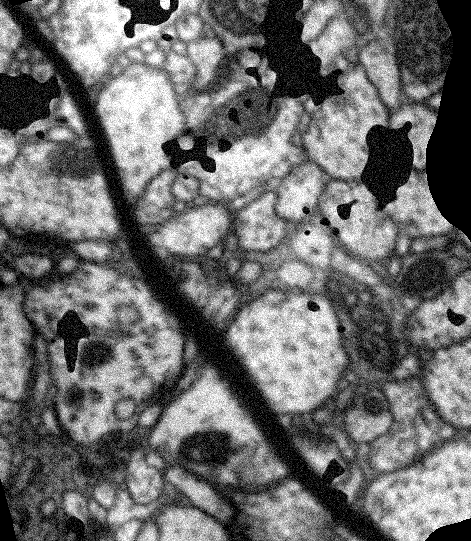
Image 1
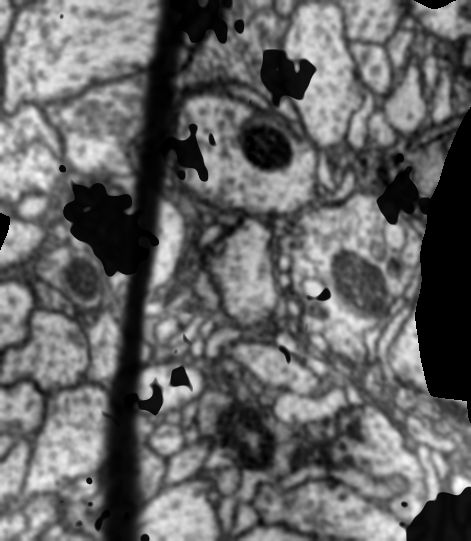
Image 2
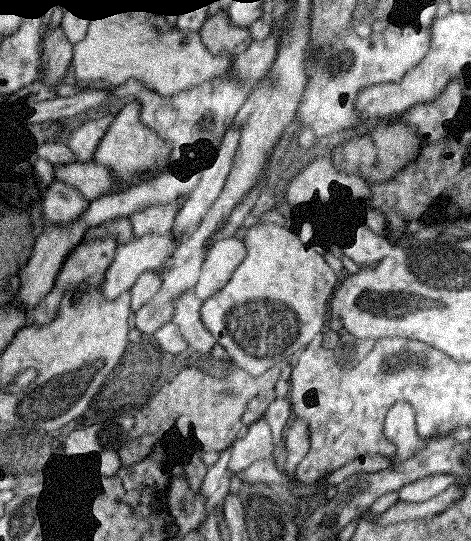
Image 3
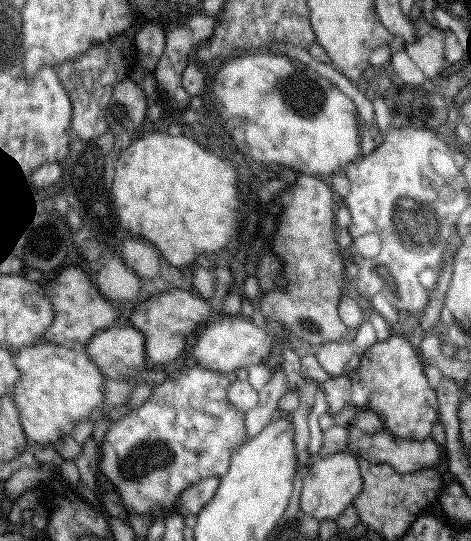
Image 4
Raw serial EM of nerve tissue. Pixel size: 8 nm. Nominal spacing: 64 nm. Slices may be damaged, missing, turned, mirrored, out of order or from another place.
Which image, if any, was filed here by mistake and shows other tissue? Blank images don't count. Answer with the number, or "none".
3

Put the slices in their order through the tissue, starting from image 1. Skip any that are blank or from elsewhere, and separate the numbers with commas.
1, 4, 2

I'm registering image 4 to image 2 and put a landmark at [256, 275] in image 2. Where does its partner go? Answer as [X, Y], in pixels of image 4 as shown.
[319, 242]

